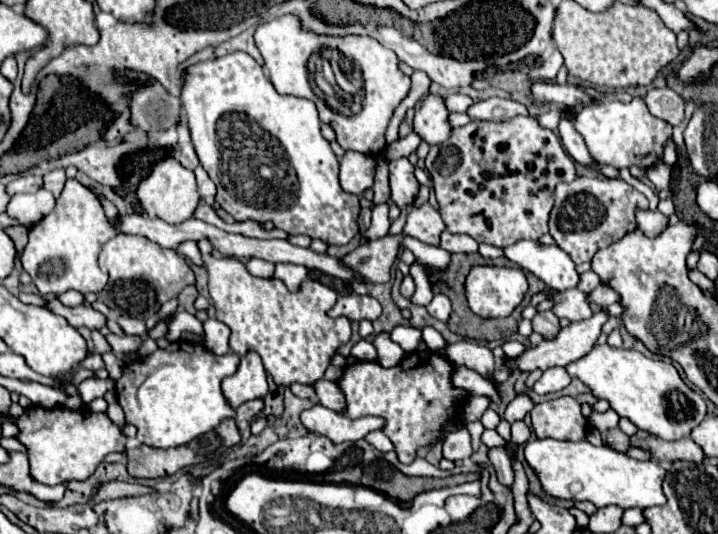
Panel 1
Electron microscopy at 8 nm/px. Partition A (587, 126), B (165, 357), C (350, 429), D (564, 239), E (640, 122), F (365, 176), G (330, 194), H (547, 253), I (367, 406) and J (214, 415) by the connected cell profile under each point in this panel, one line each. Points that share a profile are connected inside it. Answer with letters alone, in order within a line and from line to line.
A E
B J
C
D
F
G
H
I

